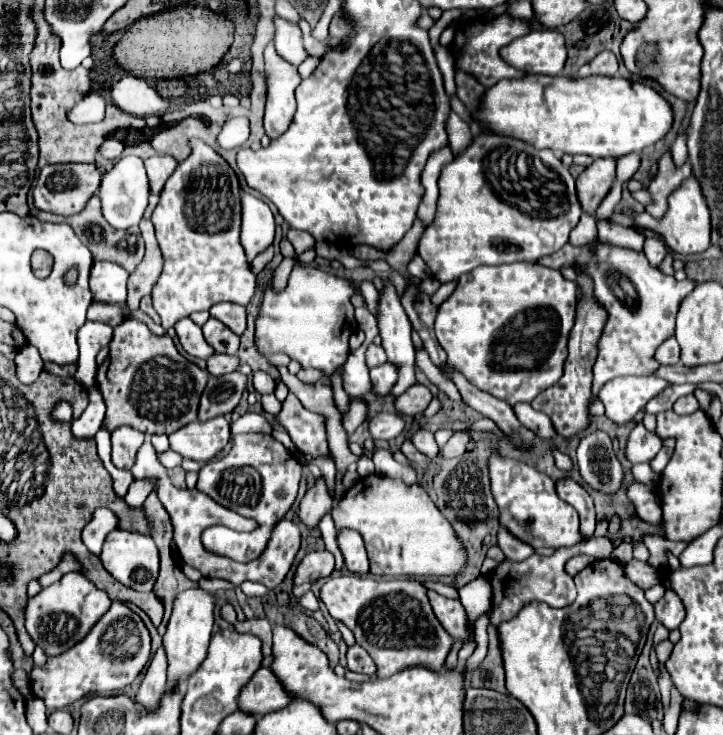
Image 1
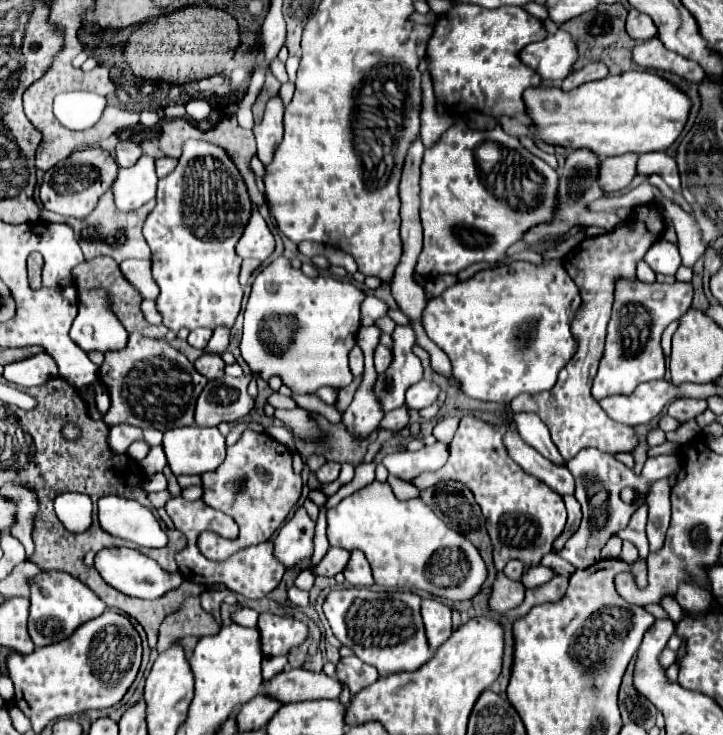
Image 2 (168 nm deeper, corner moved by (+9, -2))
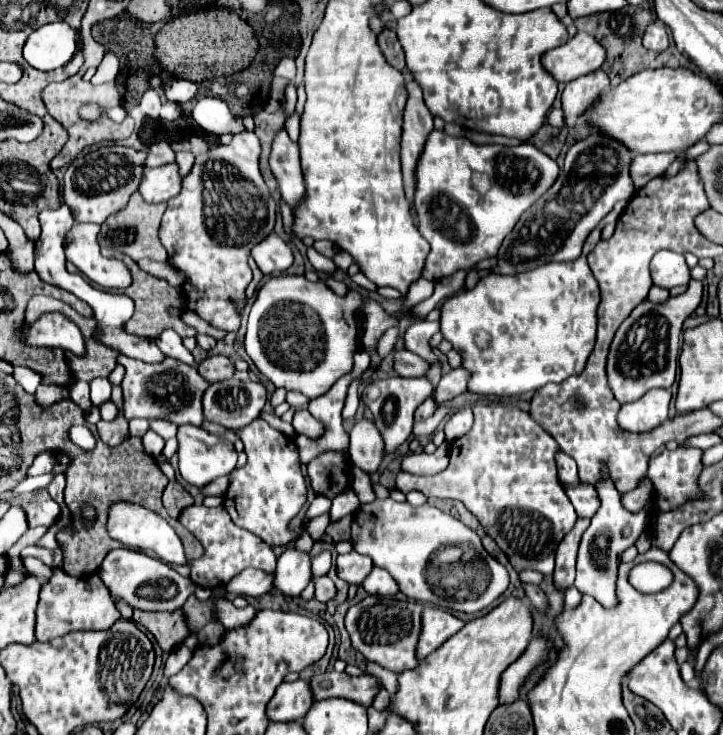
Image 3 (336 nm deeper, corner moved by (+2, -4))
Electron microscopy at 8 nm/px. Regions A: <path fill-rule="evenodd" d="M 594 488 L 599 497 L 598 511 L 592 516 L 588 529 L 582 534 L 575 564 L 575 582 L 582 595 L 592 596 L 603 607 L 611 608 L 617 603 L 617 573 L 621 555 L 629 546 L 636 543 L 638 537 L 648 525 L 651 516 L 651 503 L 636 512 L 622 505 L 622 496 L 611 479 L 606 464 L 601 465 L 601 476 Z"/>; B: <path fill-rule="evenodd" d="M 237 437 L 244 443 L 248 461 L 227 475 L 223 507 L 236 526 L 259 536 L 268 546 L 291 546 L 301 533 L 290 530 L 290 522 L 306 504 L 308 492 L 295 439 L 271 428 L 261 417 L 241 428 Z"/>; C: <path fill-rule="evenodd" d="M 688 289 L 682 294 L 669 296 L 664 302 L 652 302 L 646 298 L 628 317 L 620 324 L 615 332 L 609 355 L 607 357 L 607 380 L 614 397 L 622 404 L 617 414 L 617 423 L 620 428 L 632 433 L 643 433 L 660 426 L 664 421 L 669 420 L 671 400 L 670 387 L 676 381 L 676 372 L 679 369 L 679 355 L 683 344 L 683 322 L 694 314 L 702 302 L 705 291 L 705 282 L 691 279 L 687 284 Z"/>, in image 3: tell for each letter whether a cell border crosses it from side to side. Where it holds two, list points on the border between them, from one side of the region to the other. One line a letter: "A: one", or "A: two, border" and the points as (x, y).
A: one
B: one
C: two, border (669, 389), (661, 387), (652, 388), (645, 391), (635, 400), (622, 404)

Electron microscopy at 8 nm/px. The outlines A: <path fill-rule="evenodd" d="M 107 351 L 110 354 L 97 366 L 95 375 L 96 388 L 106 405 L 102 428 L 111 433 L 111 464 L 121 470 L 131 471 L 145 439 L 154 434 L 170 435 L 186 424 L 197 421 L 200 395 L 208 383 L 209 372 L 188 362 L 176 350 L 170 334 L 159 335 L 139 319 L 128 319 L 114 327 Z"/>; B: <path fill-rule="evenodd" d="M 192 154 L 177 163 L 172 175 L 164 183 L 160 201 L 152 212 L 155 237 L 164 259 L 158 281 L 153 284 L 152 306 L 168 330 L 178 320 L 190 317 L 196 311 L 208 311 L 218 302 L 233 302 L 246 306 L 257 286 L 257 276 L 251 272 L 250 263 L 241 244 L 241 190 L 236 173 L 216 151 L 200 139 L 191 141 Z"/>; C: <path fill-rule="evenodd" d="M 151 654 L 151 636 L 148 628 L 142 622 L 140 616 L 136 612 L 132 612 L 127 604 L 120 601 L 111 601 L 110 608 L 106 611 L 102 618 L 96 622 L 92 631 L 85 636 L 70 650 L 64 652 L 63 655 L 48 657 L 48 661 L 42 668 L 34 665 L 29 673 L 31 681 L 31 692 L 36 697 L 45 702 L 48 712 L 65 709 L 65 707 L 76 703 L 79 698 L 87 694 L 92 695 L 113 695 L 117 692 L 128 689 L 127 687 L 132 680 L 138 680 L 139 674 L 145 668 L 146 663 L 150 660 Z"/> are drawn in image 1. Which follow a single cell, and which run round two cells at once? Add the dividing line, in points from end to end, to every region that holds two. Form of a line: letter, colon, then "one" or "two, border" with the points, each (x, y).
A: two, border (111, 433), (117, 427), (128, 425), (148, 436)
B: one
C: one

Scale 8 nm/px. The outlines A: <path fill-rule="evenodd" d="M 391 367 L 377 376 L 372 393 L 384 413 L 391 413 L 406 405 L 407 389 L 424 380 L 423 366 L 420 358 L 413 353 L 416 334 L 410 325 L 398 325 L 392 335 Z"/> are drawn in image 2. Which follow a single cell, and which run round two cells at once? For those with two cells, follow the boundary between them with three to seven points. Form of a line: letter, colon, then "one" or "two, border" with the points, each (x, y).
A: one

